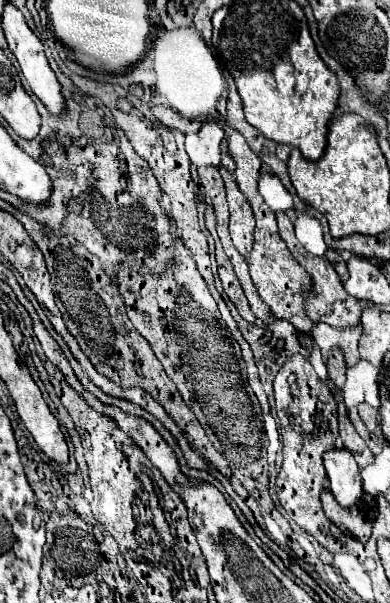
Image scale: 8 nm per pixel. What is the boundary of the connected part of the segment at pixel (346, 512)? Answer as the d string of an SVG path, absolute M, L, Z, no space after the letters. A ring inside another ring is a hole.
M323 490L321 502L323 502L323 510L325 510L327 518L335 526L339 526L343 534L353 536L359 542L367 542L371 538L371 522L367 520L365 514L361 514L361 510L357 506L341 508L329 490Z

